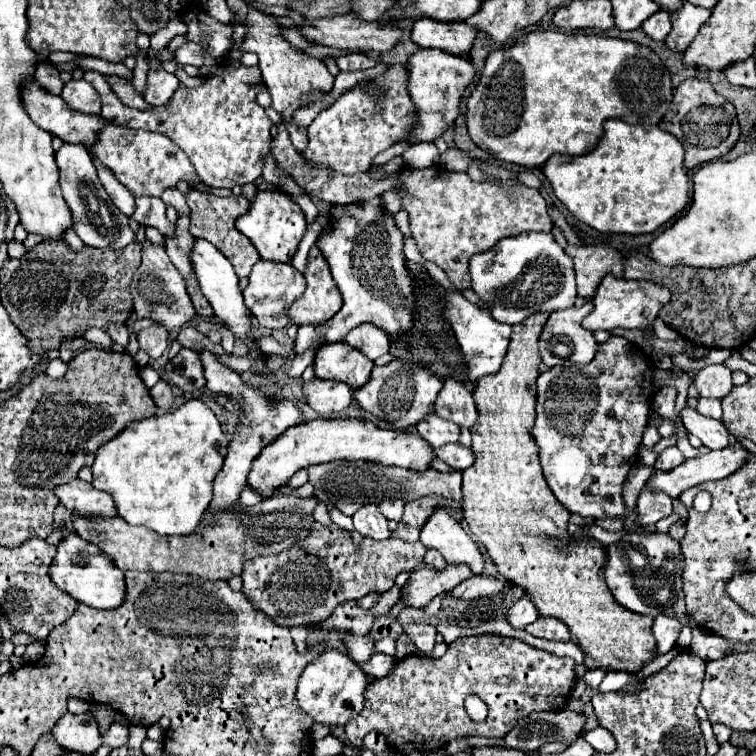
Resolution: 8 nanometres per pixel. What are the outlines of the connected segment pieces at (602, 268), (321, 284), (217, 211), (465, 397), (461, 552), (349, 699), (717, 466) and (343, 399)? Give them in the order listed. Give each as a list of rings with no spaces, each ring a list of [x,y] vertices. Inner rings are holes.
[[[609,244],[569,246],[567,256],[573,260],[579,296],[593,298],[597,284],[607,274],[613,274],[617,278],[623,276],[623,256]]]
[[[317,246],[311,248],[305,280],[307,290],[299,300],[295,300],[295,304],[291,304],[289,316],[297,326],[323,324],[339,312],[341,294],[331,278],[331,270],[325,256]]]
[[[191,188],[187,192],[187,204],[191,208],[191,234],[199,234],[203,238],[207,238],[209,242],[213,242],[233,264],[235,274],[239,278],[247,278],[253,264],[259,260],[259,254],[255,250],[255,246],[247,240],[247,236],[243,236],[237,228],[235,228],[235,220],[245,214],[249,210],[249,200],[241,194],[241,196],[215,196],[211,192],[199,192],[195,188]]]
[[[455,378],[445,380],[435,402],[435,414],[455,422],[461,428],[471,428],[475,424],[477,408],[471,392],[465,388],[463,382]]]
[[[437,508],[427,524],[421,528],[421,542],[427,548],[437,548],[447,564],[467,564],[475,574],[483,572],[483,556],[471,536],[461,528],[461,524],[445,510]]]
[[[329,648],[319,654],[307,668],[303,670],[297,686],[299,706],[315,720],[323,724],[347,724],[353,716],[357,716],[363,708],[363,694],[367,688],[367,676],[363,670],[343,652]]]
[[[737,442],[733,448],[727,446],[723,450],[711,450],[711,454],[689,458],[671,472],[655,470],[645,482],[645,488],[651,488],[651,492],[667,492],[667,496],[679,498],[687,488],[693,488],[707,480],[721,480],[733,474],[745,460],[747,450]]]
[[[313,378],[311,382],[303,382],[303,394],[307,404],[319,414],[341,412],[353,400],[353,390],[343,382],[327,382]]]

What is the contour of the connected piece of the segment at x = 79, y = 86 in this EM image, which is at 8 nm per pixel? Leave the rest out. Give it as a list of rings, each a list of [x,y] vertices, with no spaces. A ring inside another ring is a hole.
[[[83,78],[81,80],[69,80],[63,86],[61,98],[77,112],[83,114],[99,114],[101,112],[101,102],[99,94],[91,84],[87,84]]]

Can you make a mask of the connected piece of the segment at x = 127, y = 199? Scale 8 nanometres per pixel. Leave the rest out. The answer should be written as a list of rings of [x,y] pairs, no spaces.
[[[95,160],[95,166],[97,166],[99,180],[101,180],[105,192],[109,194],[111,202],[113,202],[125,216],[129,216],[129,214],[135,210],[135,198],[131,196],[131,192],[127,192],[127,188],[123,188],[123,184],[119,184],[119,180],[115,180],[113,172],[111,172],[109,168],[105,168],[103,164],[99,164],[99,160]]]

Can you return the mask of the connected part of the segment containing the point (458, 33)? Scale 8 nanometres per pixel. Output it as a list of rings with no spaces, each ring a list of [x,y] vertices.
[[[421,18],[413,24],[411,40],[421,48],[441,48],[445,52],[467,56],[477,30],[465,22],[439,22],[431,18]]]

